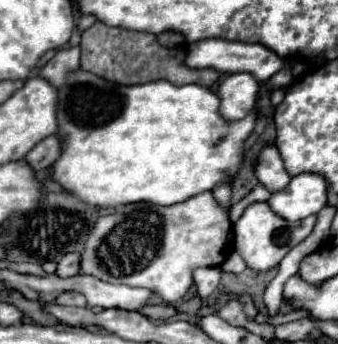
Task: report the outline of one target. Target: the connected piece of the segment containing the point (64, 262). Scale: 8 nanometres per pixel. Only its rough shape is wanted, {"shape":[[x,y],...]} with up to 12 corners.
{"shape":[[65,253],[57,263],[57,277],[79,273],[79,253]]}

